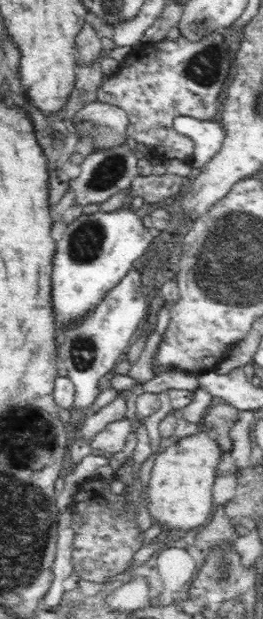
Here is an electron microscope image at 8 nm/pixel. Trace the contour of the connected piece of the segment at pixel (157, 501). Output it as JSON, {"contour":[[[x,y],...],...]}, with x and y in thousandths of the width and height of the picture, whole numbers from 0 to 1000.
{"contour":[[[753,698],[654,714],[624,730],[589,737],[563,792],[563,827],[616,856],[730,856],[764,850],[814,827],[806,792],[825,766],[848,759],[833,717],[783,698]]]}

